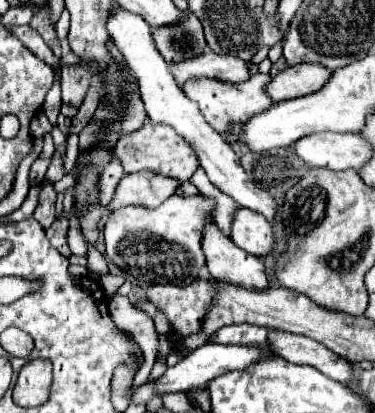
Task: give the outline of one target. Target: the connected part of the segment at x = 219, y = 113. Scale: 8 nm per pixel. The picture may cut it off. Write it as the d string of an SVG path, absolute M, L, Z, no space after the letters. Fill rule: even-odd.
M254 73L248 81L242 81L242 83L228 83L228 81L200 77L200 79L186 81L182 91L200 105L200 113L204 115L208 125L220 135L224 135L230 129L230 125L246 121L248 117L252 117L252 113L262 113L264 109L268 109L268 105L272 105L272 99L266 97L264 93L264 85L268 81L270 81L270 75L264 75L264 73Z

